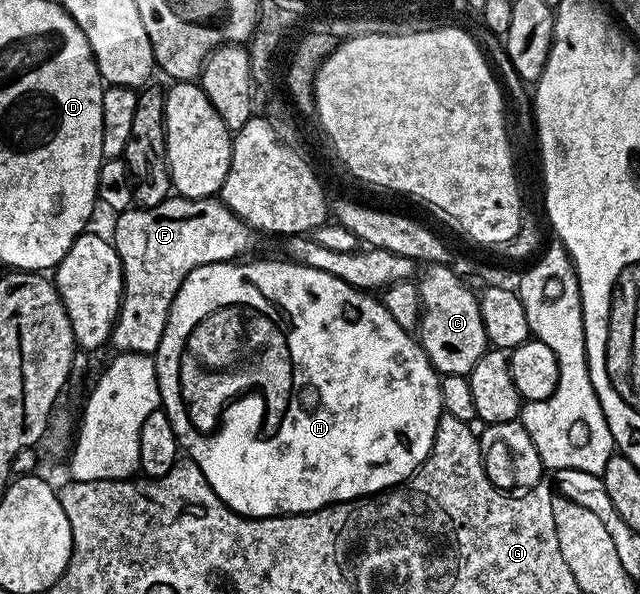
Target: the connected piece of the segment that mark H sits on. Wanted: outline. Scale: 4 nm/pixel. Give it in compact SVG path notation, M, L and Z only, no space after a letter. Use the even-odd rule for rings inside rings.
M250 260L213 262L188 272L184 284L180 284L176 292L176 300L172 300L164 336L160 336L158 349L152 355L158 373L158 391L162 397L160 406L166 411L185 457L204 472L204 480L208 480L216 496L220 496L226 506L247 518L307 514L333 506L336 502L353 502L356 498L379 494L409 478L430 455L436 424L444 412L440 396L442 378L423 352L417 337L411 331L400 328L400 324L392 320L392 312L388 312L373 293L358 290L328 272L299 266L293 260L246 261Z

